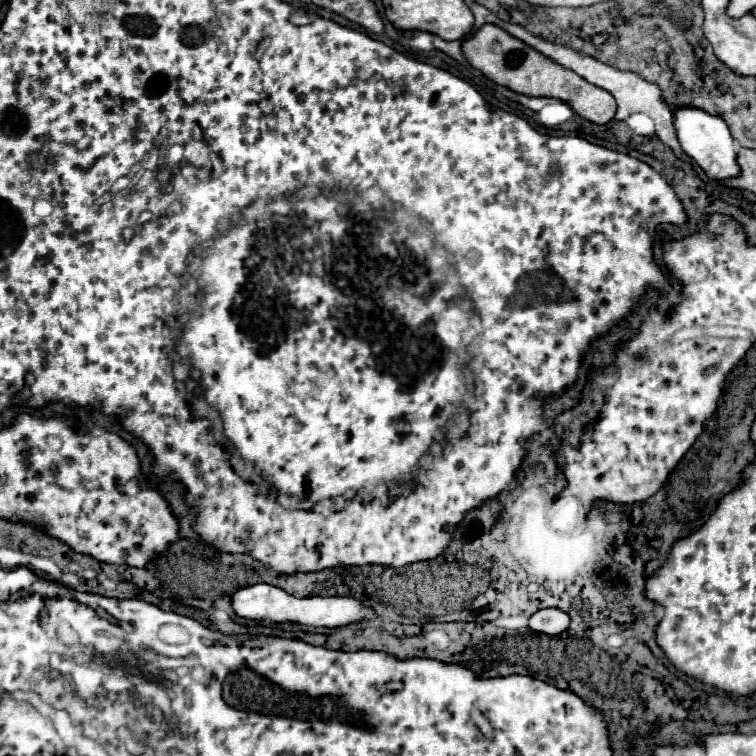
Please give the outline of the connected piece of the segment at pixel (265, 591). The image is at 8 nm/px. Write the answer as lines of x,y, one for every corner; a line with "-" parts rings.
255,584
255,586
247,586
247,588
237,590
233,594
233,608
235,608
237,616
251,618
251,620
269,618
271,622
297,622
297,624
325,626
325,628
339,628
339,626
345,626
345,624
351,624
351,622
359,622
367,614
373,612
371,606
365,606
355,598
341,598
341,596
333,596
333,598
321,598
321,596
295,598
295,596
287,594
285,590
269,586
269,584

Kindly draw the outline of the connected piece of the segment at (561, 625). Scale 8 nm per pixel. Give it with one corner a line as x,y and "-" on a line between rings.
543,608
529,618
529,628
547,636
559,636
569,628
569,616
557,608

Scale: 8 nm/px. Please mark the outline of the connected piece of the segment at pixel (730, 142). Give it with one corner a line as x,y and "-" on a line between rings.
683,106
683,108
675,108
673,124
677,130
677,138
681,142
681,148
705,170
709,178
723,180
723,178
737,176
741,172
737,166
735,140
731,138
731,132
721,116
713,116
709,112
703,112
701,108

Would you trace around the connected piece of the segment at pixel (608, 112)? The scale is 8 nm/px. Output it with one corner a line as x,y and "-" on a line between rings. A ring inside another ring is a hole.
485,24
471,38
463,40
463,54
469,60
469,64
477,68
479,72
483,72
489,80
493,80
495,84
507,86
519,94
563,100
573,108
575,114
595,124
607,124
615,116
615,110
617,110
615,98
607,90
589,84
585,78
581,78
573,70
567,70
555,60
543,56
541,52
535,52
531,46
523,44
519,38
511,36
509,32
505,32
503,28
495,24

